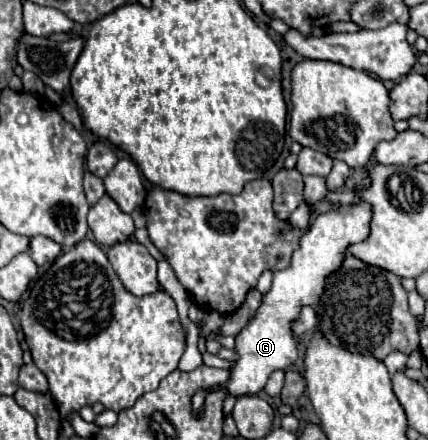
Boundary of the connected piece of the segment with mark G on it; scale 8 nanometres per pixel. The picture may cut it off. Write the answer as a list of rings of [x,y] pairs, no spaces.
[[[364,203],[316,217],[314,225],[308,227],[308,231],[302,235],[300,249],[292,255],[292,265],[274,273],[272,289],[262,297],[262,305],[258,307],[256,315],[236,337],[236,351],[240,353],[240,359],[230,369],[230,395],[256,395],[266,385],[272,371],[286,369],[296,361],[296,337],[290,331],[290,323],[298,319],[298,313],[304,305],[312,305],[322,295],[324,281],[342,265],[346,247],[350,243],[362,241],[368,235],[368,223],[370,207]]]

